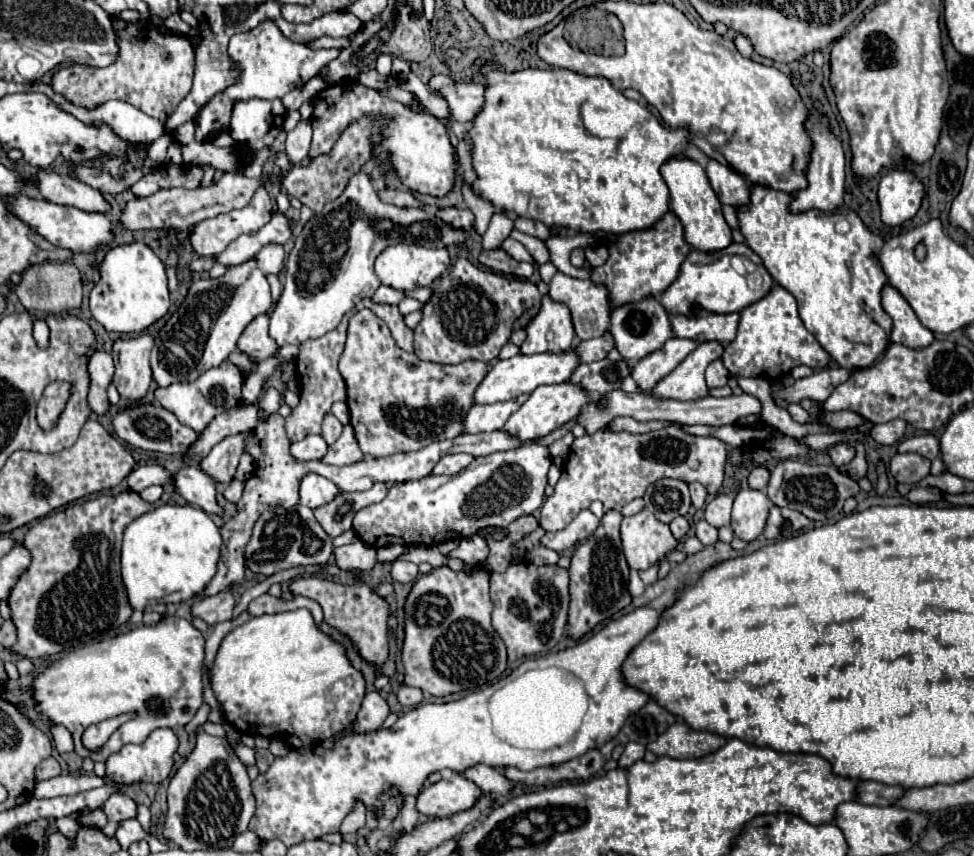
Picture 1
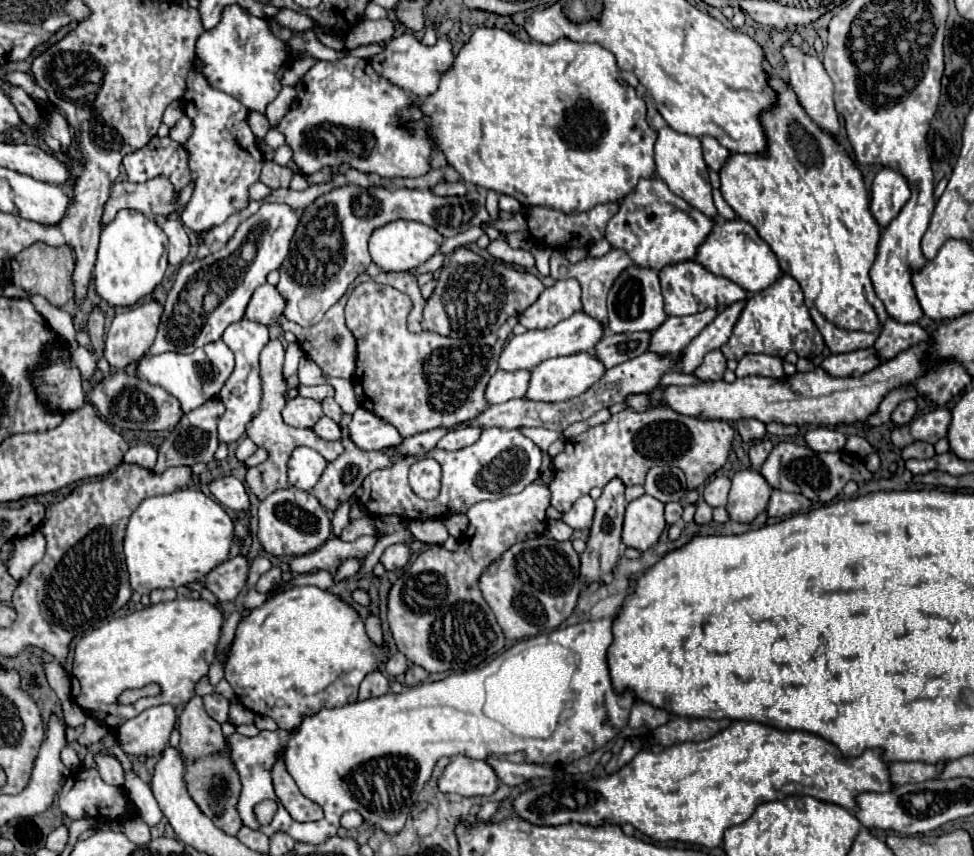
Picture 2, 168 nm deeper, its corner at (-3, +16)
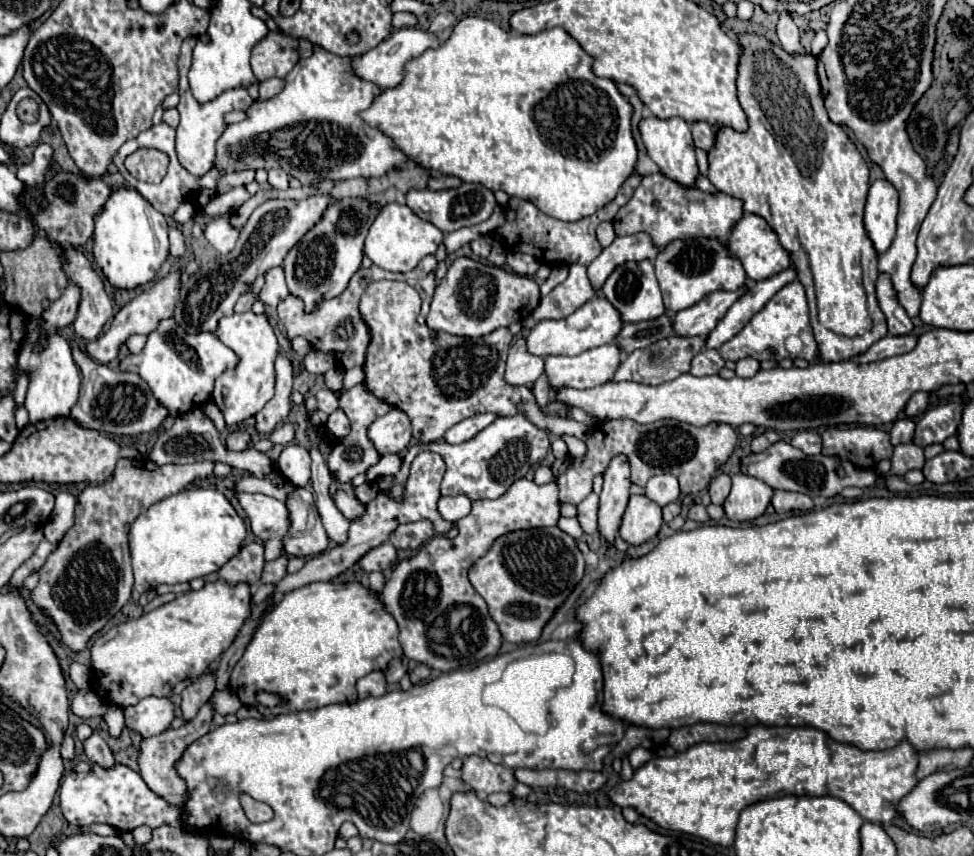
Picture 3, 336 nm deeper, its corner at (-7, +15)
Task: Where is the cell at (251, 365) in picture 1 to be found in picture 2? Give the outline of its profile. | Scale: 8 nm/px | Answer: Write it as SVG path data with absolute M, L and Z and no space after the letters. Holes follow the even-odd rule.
M239 320L237 324L231 324L225 330L223 342L233 350L235 354L235 370L231 378L225 382L225 388L219 392L219 398L225 402L227 412L219 420L219 442L233 444L239 438L245 436L247 424L253 420L253 416L259 412L261 402L261 380L259 380L259 352L269 342L269 332L263 324L251 322L251 320Z

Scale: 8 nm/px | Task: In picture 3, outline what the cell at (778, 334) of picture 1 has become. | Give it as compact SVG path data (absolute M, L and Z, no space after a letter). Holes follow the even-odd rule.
M799 281L785 285L765 305L765 309L761 309L757 315L753 315L753 319L743 327L741 333L737 333L731 341L727 341L719 347L719 355L723 359L731 359L731 361L739 361L743 357L753 357L757 361L781 361L787 358L803 358L813 361L817 357L817 343L813 339L813 331L809 325L809 307L807 307L803 285ZM789 336L797 336L803 341L803 351L797 357L792 357L785 349L785 342Z

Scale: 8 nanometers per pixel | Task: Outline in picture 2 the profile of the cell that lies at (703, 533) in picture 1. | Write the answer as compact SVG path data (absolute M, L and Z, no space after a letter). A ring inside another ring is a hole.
M699 500L697 512L695 512L695 522L697 524L709 524L711 520L713 520L713 508L705 500Z

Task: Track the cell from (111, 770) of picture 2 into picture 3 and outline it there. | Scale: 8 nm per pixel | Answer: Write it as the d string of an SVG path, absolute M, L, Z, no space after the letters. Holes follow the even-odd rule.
M93 733L89 739L83 741L83 751L87 755L87 759L91 763L97 763L97 765L113 765L113 753L109 749L109 745L103 741L103 737L99 733Z

